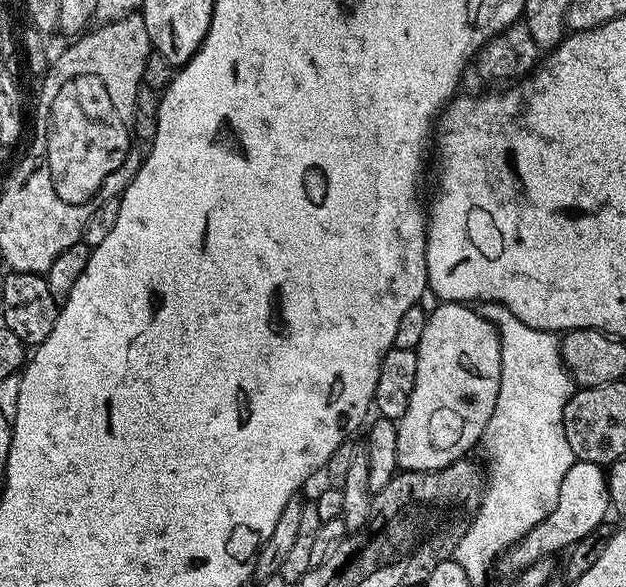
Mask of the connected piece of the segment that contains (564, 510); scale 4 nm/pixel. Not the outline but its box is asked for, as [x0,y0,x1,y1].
[508,460,610,571]

